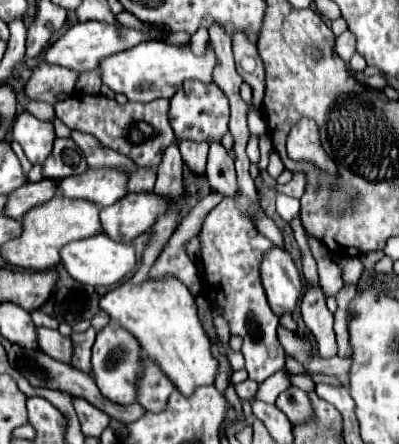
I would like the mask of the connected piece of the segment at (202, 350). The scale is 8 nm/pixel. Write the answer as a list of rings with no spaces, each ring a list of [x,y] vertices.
[[[176,278],[148,280],[138,286],[120,284],[100,298],[100,308],[140,342],[142,350],[164,370],[184,396],[192,396],[196,388],[216,382],[220,364],[210,352],[210,340],[196,316],[192,294],[182,282],[176,282]]]

